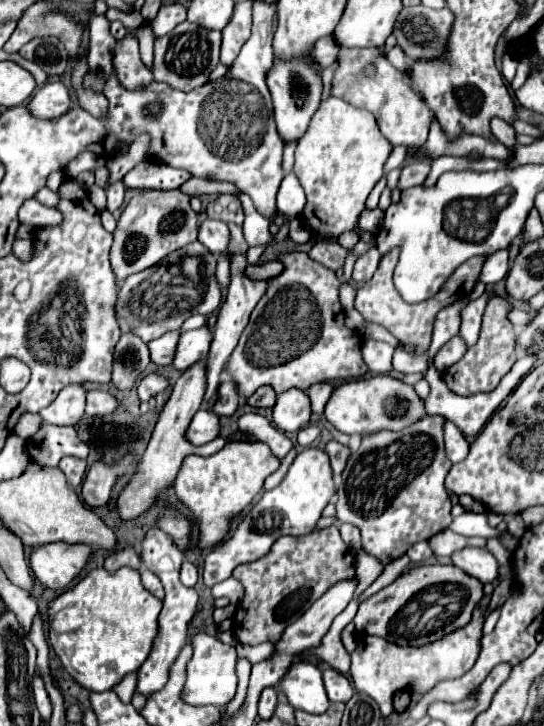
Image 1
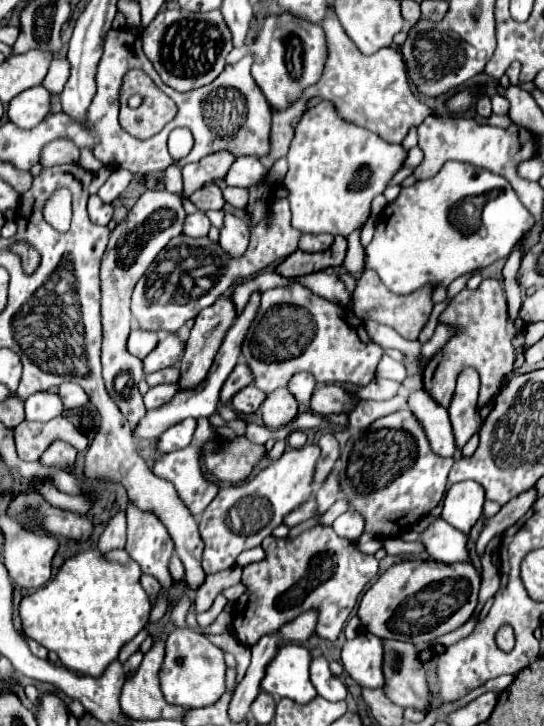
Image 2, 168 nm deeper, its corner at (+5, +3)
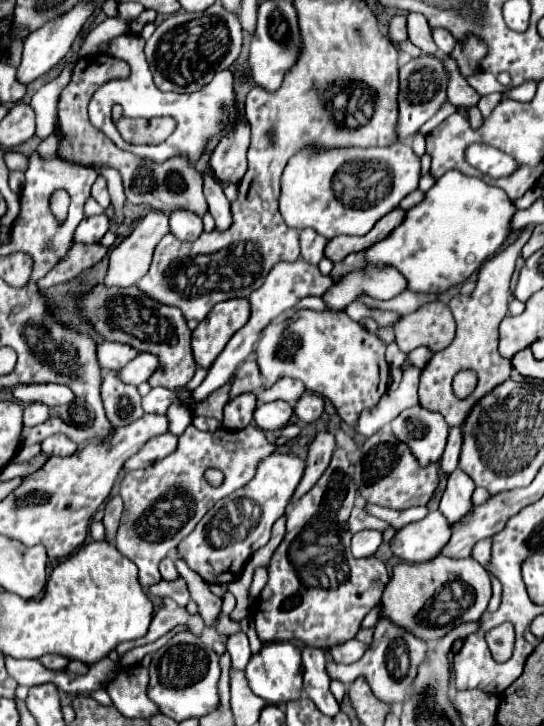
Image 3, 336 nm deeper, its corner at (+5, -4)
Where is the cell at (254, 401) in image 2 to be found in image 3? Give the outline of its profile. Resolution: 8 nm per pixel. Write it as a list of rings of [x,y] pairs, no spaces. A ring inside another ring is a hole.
[[[240,394],[238,398],[232,398],[224,408],[224,428],[226,430],[242,430],[246,428],[256,410],[256,396],[254,394]]]

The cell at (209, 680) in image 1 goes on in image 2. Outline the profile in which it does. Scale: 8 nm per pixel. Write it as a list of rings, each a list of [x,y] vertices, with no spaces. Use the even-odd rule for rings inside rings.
[[[190,629],[172,631],[164,643],[166,643],[164,661],[158,673],[164,699],[172,705],[180,705],[186,709],[214,705],[226,691],[226,683],[224,683],[226,665],[224,665],[222,649],[212,645],[204,635]]]

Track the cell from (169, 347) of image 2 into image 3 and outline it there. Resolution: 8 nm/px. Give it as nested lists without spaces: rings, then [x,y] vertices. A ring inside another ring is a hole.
[[[144,352],[144,354],[140,354],[138,358],[134,358],[134,362],[128,362],[128,364],[120,370],[120,374],[122,374],[122,380],[124,380],[126,384],[136,384],[136,386],[138,386],[138,384],[146,382],[158,368],[160,368],[158,356]]]

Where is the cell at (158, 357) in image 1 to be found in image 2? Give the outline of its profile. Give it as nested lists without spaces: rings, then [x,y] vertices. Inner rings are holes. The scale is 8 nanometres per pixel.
[[[134,329],[134,331],[130,331],[130,335],[128,335],[126,349],[128,349],[134,357],[144,359],[144,357],[154,349],[156,343],[158,343],[158,333],[154,333],[154,331],[144,331],[144,329]]]

